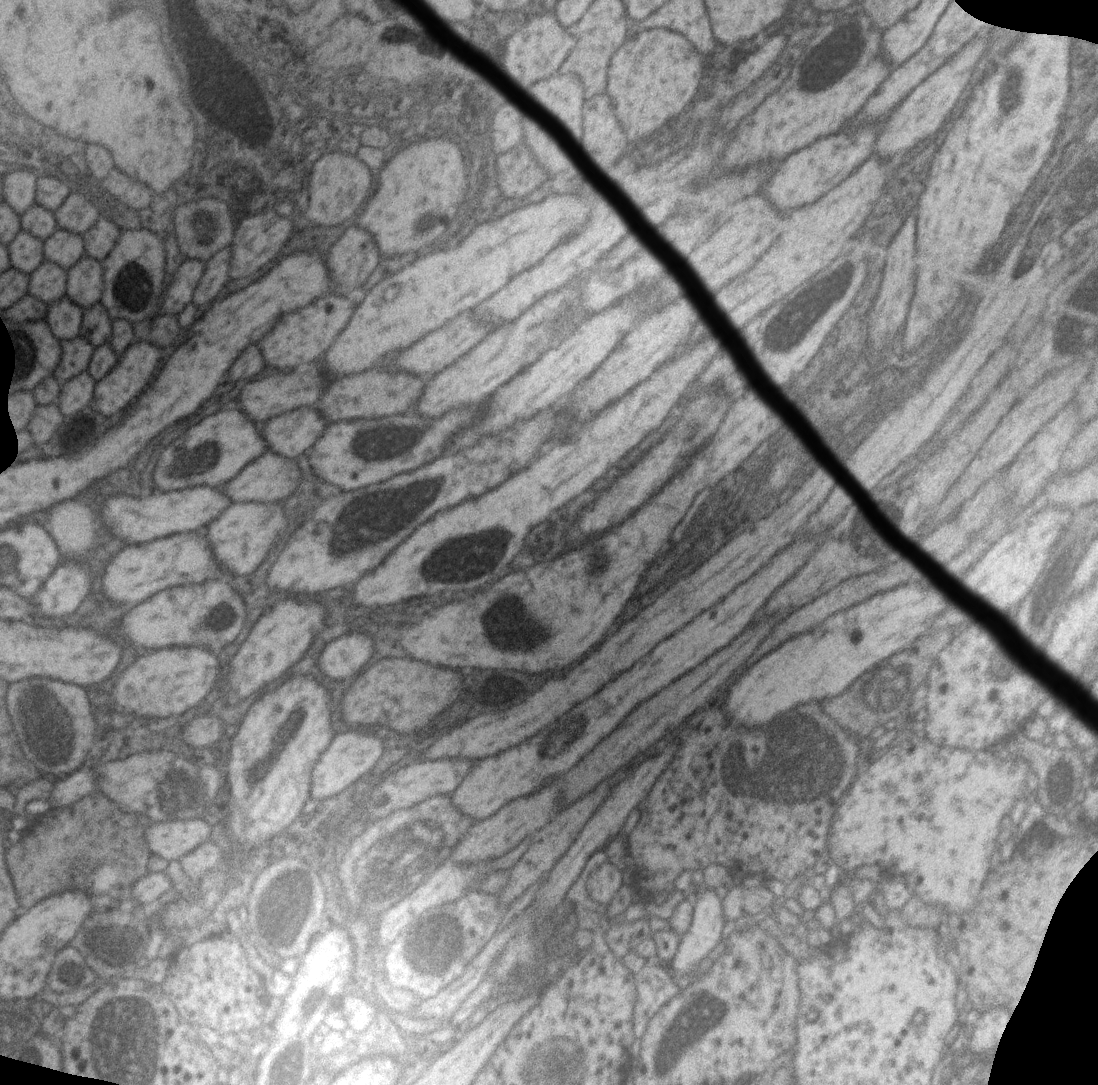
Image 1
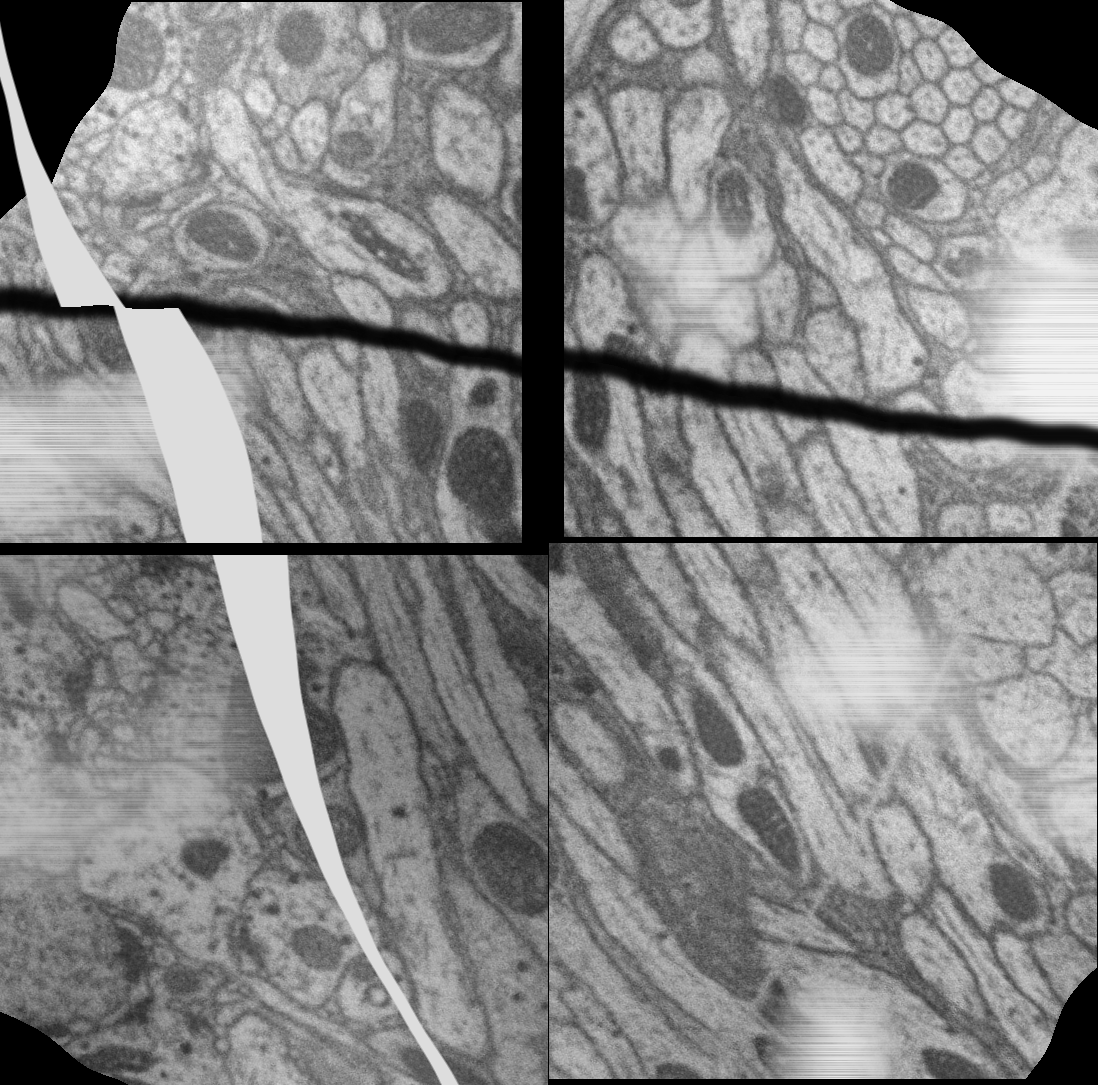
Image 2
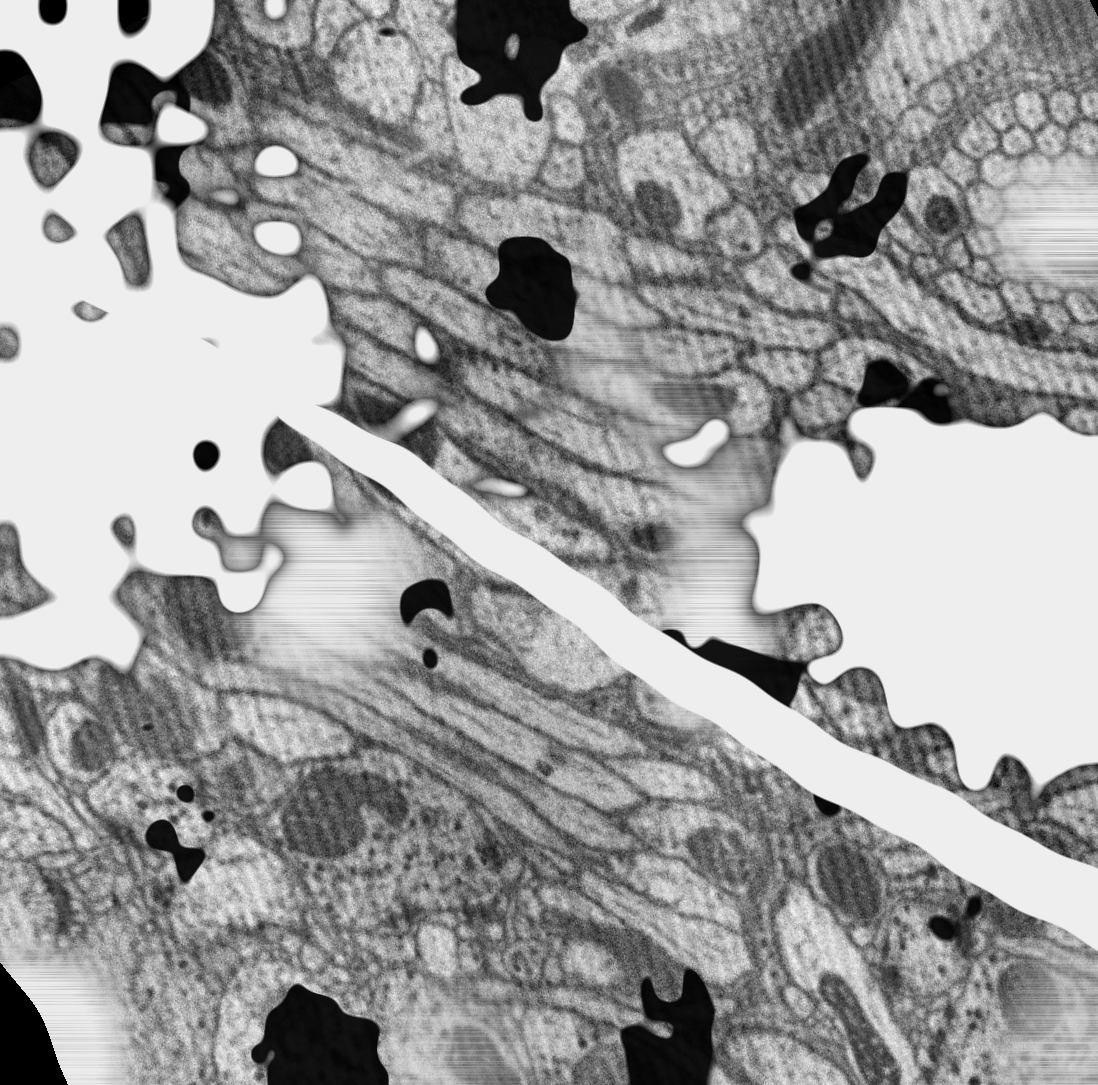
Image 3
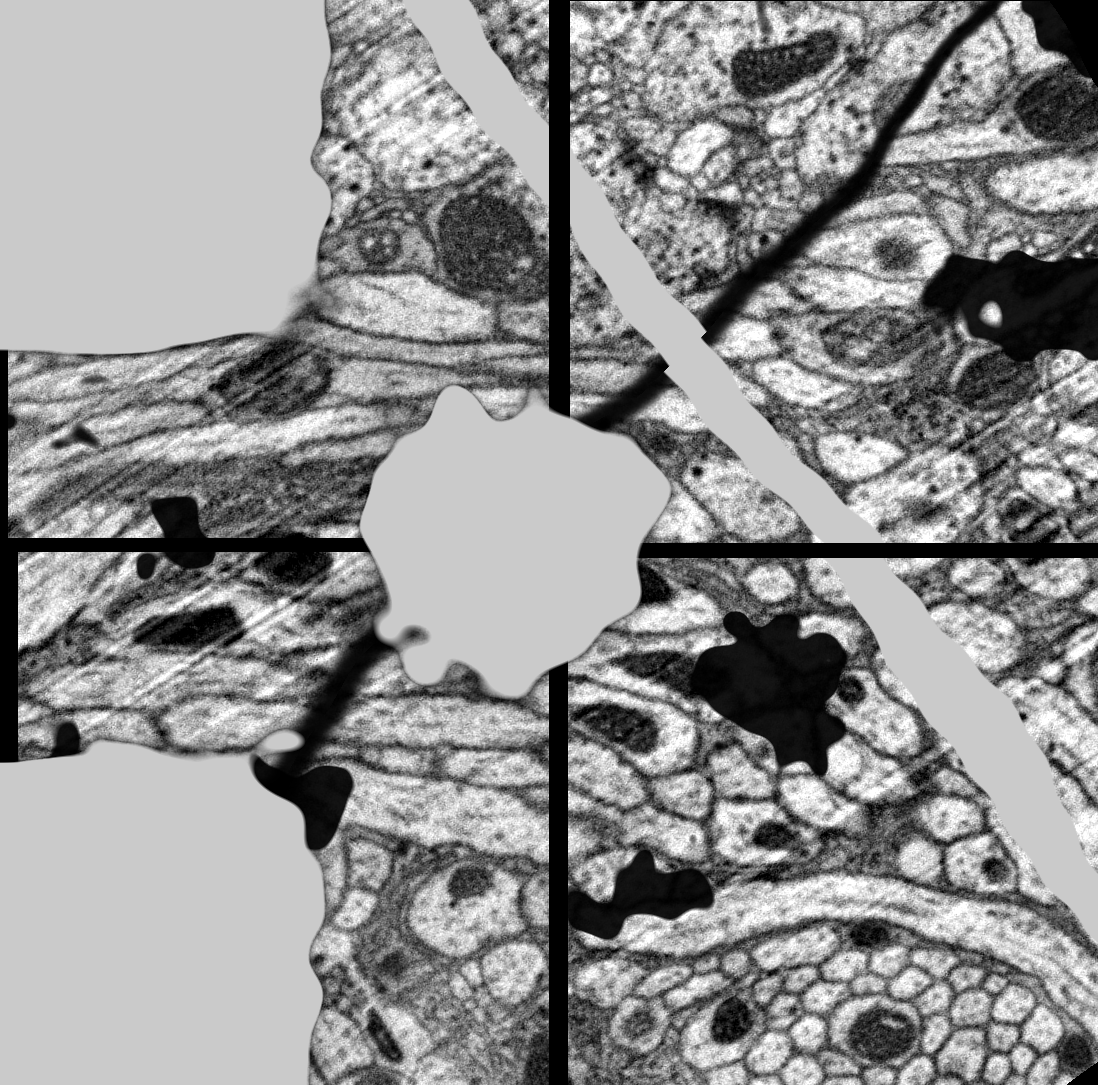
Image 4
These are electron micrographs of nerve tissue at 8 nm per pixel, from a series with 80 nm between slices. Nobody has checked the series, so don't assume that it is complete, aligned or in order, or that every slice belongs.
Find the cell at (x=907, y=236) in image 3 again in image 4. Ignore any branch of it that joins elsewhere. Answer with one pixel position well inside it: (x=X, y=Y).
(x=698, y=987)

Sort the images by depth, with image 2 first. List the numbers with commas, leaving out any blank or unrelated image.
2, 1, 4, 3

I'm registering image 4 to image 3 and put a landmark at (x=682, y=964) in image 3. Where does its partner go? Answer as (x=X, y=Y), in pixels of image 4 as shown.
(x=880, y=222)

